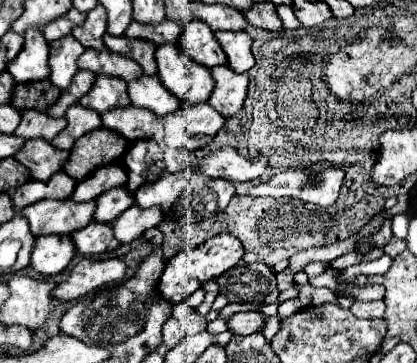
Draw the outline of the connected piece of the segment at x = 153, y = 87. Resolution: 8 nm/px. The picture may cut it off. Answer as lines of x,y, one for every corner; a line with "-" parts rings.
142,74
140,78
136,78
136,82
130,82
128,94
134,106
148,108
158,116
166,116
180,106
180,100
172,92
164,90
164,84
156,74
154,76

